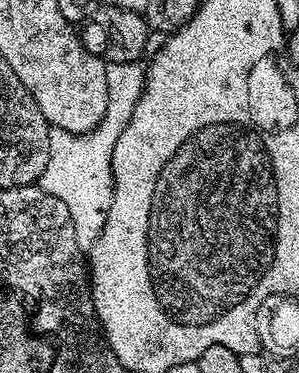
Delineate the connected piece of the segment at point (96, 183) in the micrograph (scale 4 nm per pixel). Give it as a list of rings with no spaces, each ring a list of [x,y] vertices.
[[[108,62],[107,71],[107,111],[103,115],[101,124],[91,133],[68,133],[62,129],[50,128],[51,151],[47,159],[47,188],[51,195],[55,195],[63,203],[67,203],[67,211],[71,211],[71,223],[75,223],[75,233],[81,233],[79,247],[83,245],[92,249],[99,239],[103,227],[107,223],[107,211],[111,211],[113,198],[113,152],[119,135],[123,135],[123,127],[131,123],[131,115],[135,115],[135,103],[143,95],[145,86],[144,68],[135,65],[115,64]]]

